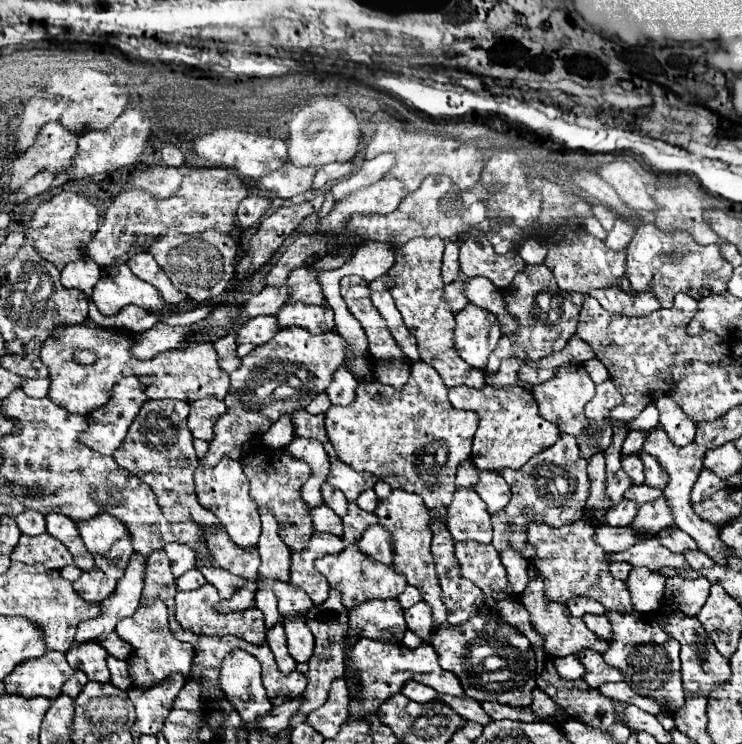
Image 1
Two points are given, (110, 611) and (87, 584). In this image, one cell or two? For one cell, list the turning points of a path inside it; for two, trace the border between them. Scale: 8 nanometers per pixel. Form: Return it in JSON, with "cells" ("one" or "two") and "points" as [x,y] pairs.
{"cells":"two","points":[[100,603],[105,598],[113,595],[113,592],[117,589],[117,584],[125,575],[127,564],[134,553]]}

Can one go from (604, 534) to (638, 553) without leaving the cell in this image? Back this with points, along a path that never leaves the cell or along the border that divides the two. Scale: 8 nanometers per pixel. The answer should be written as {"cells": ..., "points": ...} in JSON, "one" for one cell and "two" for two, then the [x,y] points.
{"cells":"two","points":[[606,553],[618,552],[630,548],[633,544],[637,544],[637,542],[642,541],[643,538]]}

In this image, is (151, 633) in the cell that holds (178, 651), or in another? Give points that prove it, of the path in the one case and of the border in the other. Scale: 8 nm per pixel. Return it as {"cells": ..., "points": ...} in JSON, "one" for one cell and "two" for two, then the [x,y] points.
{"cells":"one","points":[[167,637]]}

